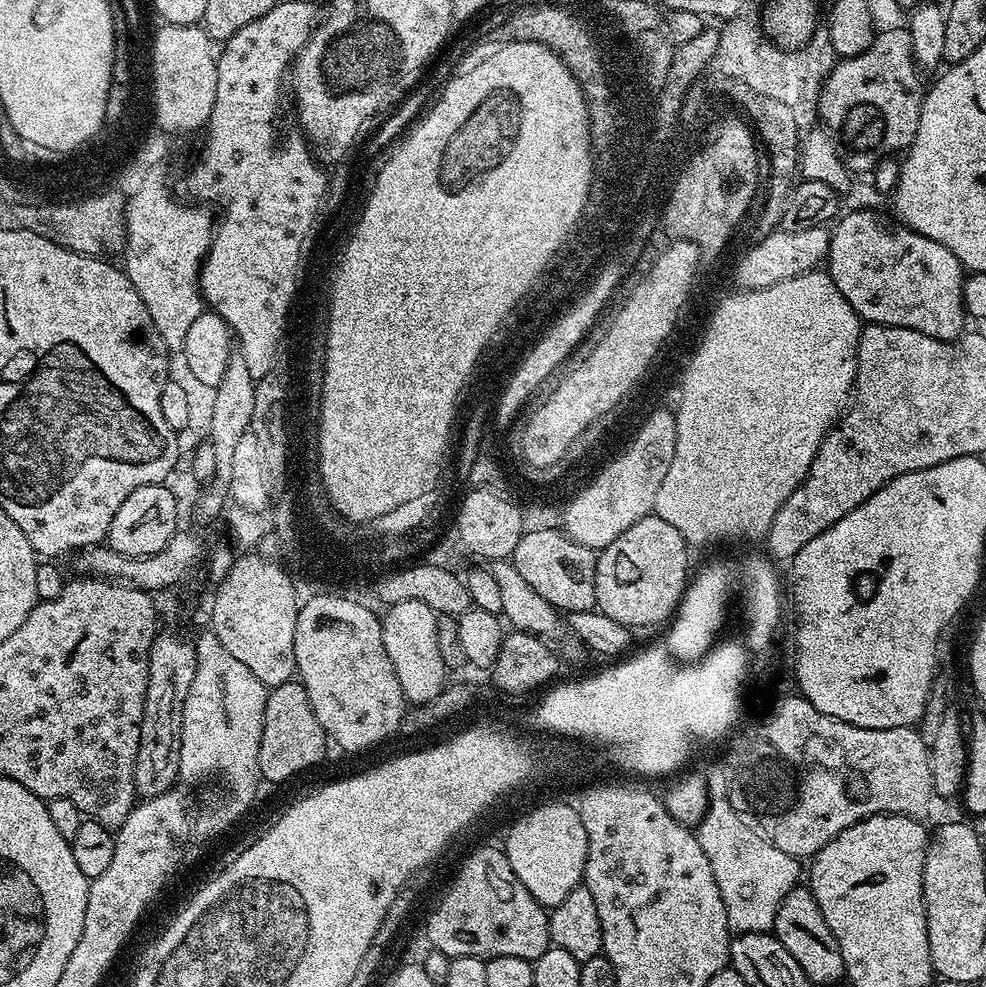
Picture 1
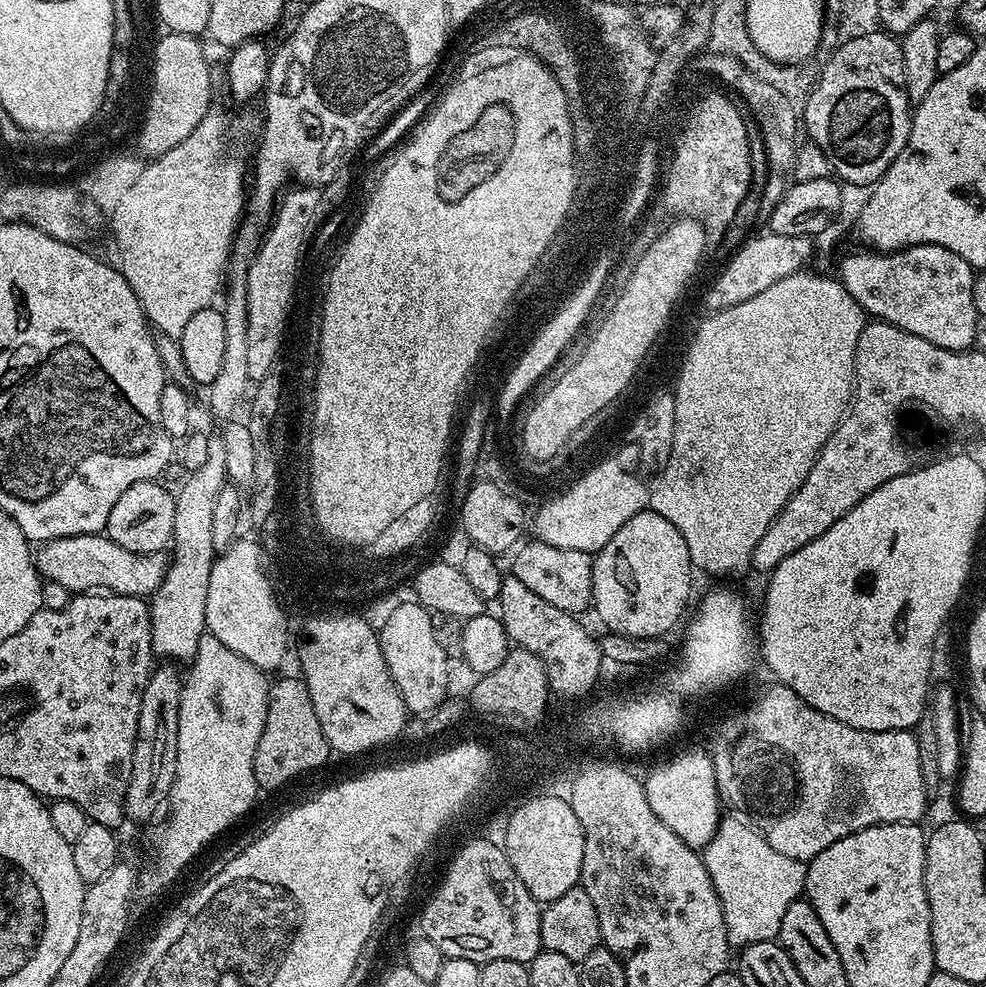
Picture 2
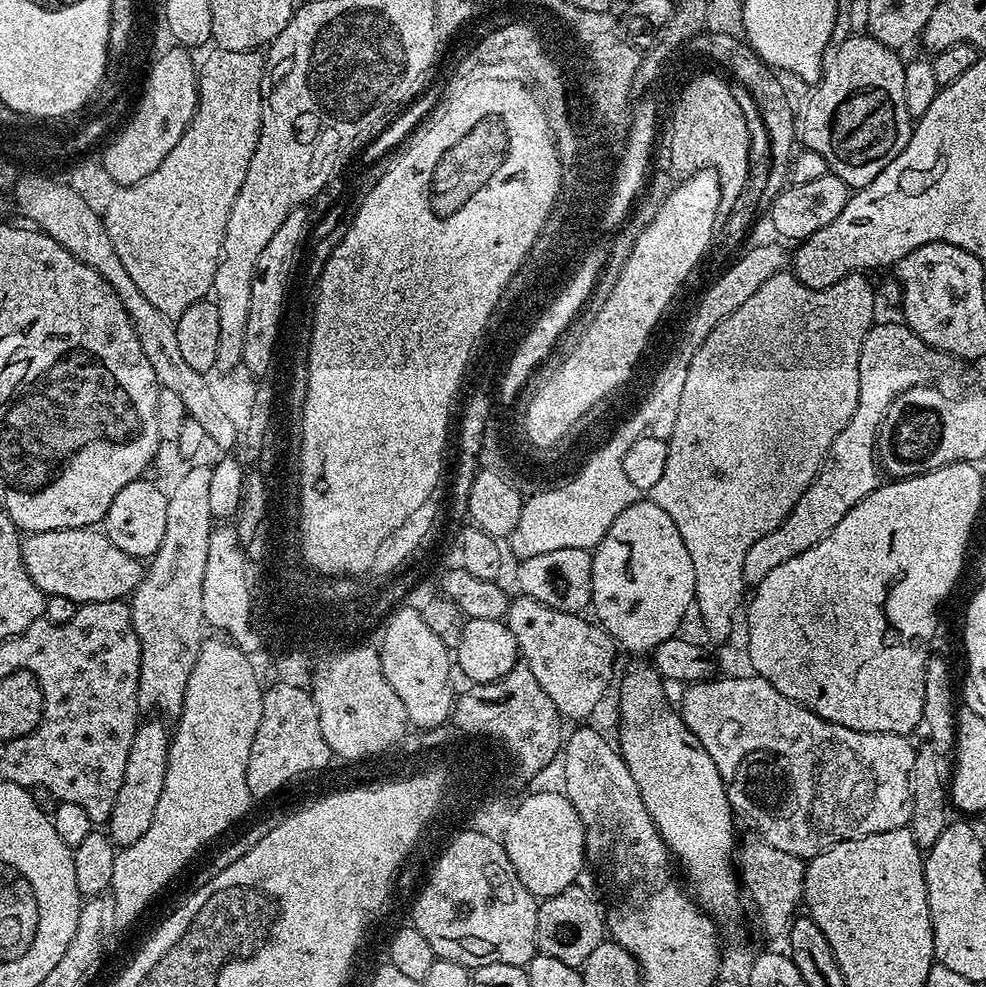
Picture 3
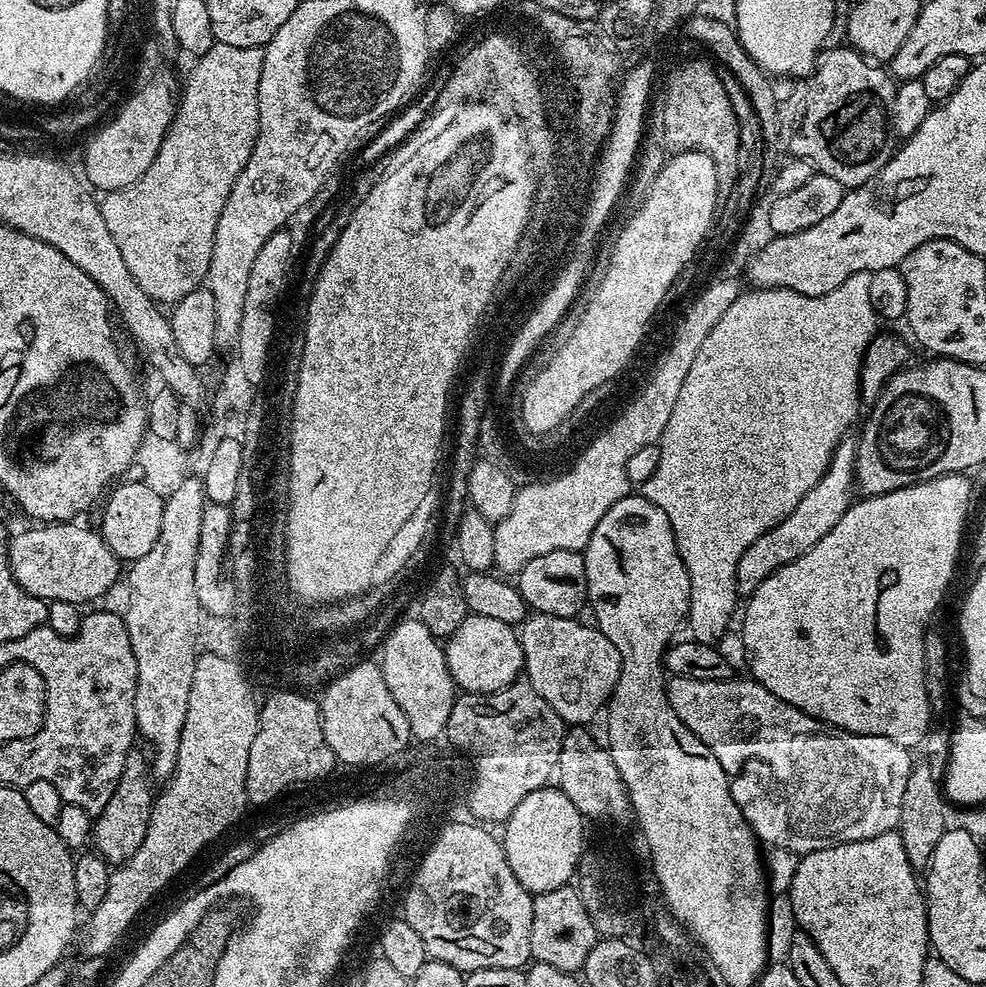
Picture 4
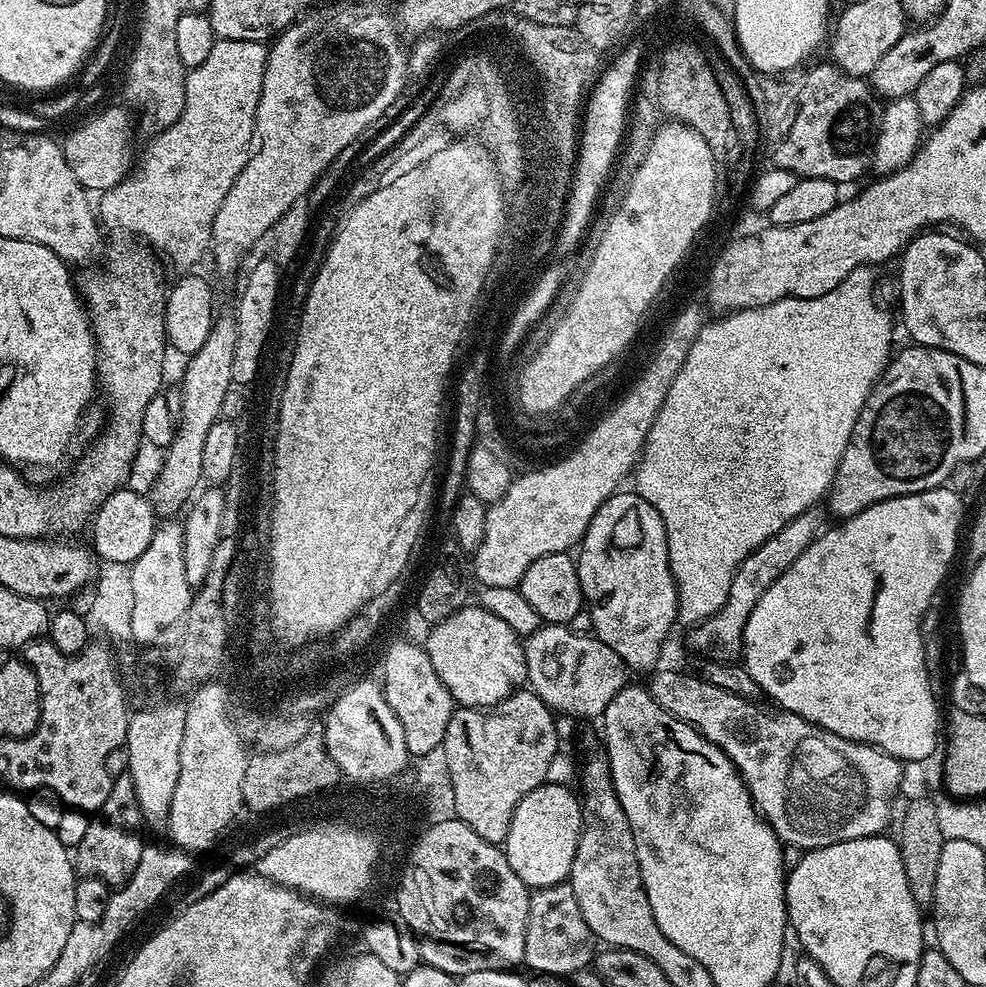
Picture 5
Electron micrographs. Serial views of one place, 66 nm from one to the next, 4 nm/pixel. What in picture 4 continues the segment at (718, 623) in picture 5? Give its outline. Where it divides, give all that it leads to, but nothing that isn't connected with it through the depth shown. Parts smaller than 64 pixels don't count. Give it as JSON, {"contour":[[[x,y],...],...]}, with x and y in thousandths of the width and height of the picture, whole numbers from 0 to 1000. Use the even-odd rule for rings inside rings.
{"contour":[[[857,444],[846,456],[840,475],[824,493],[822,501],[817,501],[817,505],[813,505],[813,509],[809,509],[805,517],[801,517],[794,529],[777,537],[777,541],[773,541],[773,545],[769,545],[769,549],[765,549],[757,557],[757,561],[753,561],[746,579],[749,599],[761,602],[769,598],[769,594],[773,594],[773,590],[777,590],[777,586],[781,586],[781,582],[788,580],[794,571],[813,565],[813,561],[817,561],[826,552],[834,549],[834,545],[838,545],[838,541],[842,541],[842,537],[850,533],[850,525],[854,525],[854,521],[858,521],[860,514],[866,510],[867,490],[868,446]]]}

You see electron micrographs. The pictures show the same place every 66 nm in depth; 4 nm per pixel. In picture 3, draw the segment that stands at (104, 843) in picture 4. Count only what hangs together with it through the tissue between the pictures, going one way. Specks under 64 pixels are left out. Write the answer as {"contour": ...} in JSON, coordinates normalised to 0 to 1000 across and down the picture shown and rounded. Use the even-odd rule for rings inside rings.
{"contour":[[[147,728],[138,739],[136,752],[132,752],[132,768],[128,768],[124,800],[120,800],[120,809],[116,809],[116,821],[108,836],[109,845],[118,857],[135,855],[144,849],[144,845],[148,845],[152,833],[156,833],[160,809],[164,809],[170,779],[172,738],[166,735],[169,733],[165,728],[157,728]]]}

